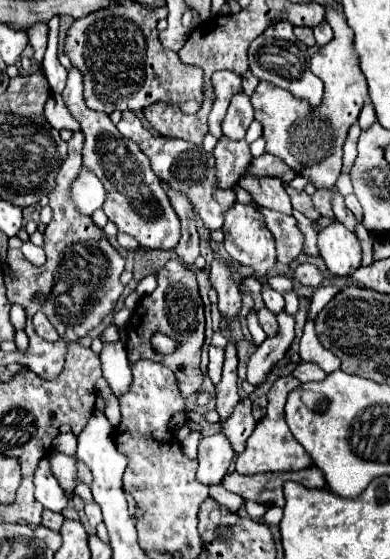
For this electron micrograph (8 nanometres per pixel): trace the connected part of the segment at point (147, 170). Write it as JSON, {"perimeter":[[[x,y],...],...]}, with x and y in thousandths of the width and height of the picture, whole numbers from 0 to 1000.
{"perimeter":[[[187,118],[172,125],[172,150],[156,172],[218,240],[213,293],[254,315],[254,322],[274,340],[274,361],[264,369],[274,390],[300,401],[305,415],[341,422],[367,444],[387,447],[449,444],[464,422],[459,390],[438,372],[423,340],[413,336],[413,326],[392,311],[377,279],[346,261],[346,254],[305,240],[305,233],[295,229],[295,222],[279,215],[274,204],[254,204],[218,190],[213,136]]]}

